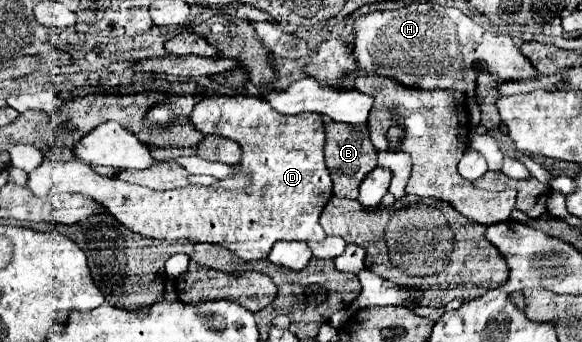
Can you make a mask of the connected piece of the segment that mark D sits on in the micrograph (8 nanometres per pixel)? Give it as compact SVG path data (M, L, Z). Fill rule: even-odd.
M209 95L201 99L191 115L193 125L203 135L221 135L237 141L243 149L241 159L241 175L233 179L221 179L211 187L203 185L187 185L183 189L169 189L169 191L155 191L141 185L131 185L121 181L119 177L107 177L95 173L87 163L79 159L67 163L53 163L43 161L37 171L29 175L27 187L43 197L49 193L79 193L85 197L95 199L101 203L117 221L121 221L127 229L159 239L159 241L175 241L187 239L197 243L221 243L229 251L233 251L243 261L255 261L269 255L269 249L275 241L323 241L327 235L319 225L319 215L327 201L333 197L331 191L331 177L323 161L323 119L317 113L301 113L301 115L281 115L267 107L261 97L247 97L247 95Z

